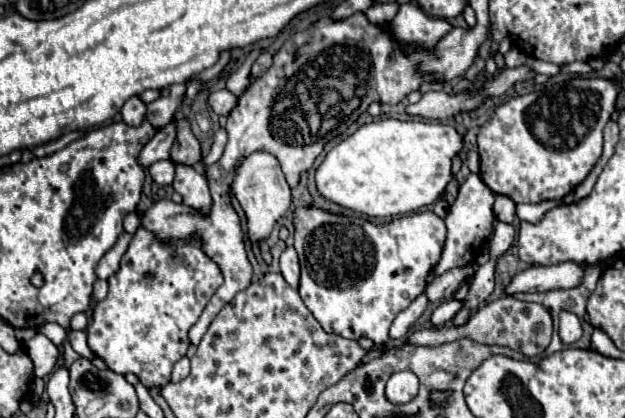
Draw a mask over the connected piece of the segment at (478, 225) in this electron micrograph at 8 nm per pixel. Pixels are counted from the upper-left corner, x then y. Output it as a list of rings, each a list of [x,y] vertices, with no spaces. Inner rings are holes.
[[[471,173],[465,183],[459,185],[459,195],[453,201],[453,205],[447,211],[445,217],[445,225],[447,225],[447,239],[445,239],[445,247],[441,253],[439,263],[435,265],[435,275],[443,275],[445,271],[459,267],[459,265],[467,265],[473,263],[483,247],[487,245],[491,233],[493,233],[493,223],[495,223],[495,215],[493,215],[493,201],[495,201],[495,193],[483,183],[479,173]]]

